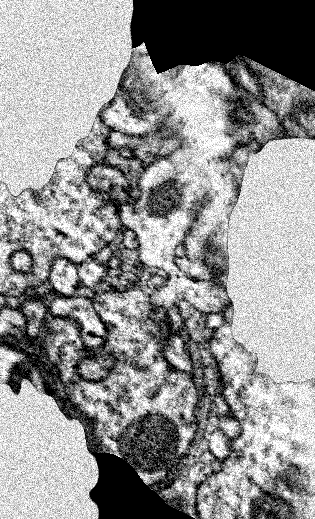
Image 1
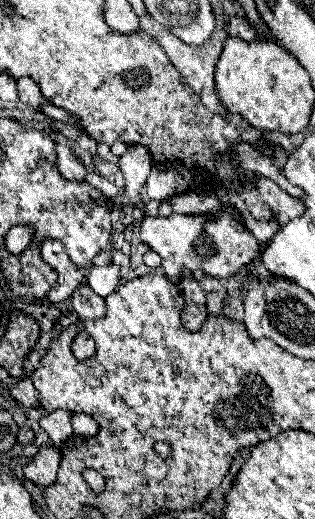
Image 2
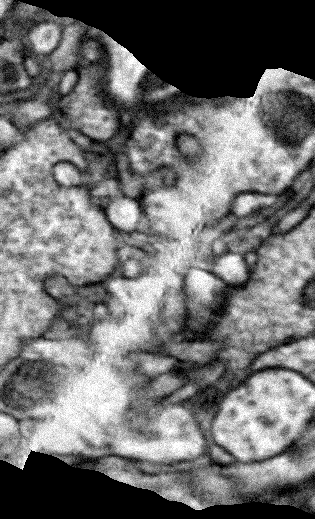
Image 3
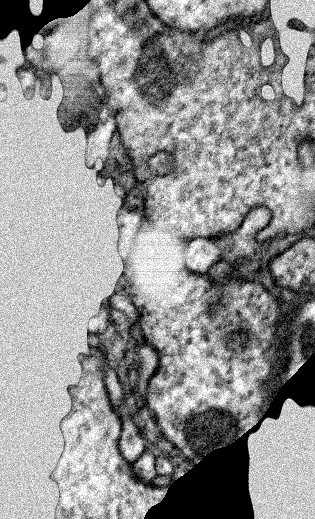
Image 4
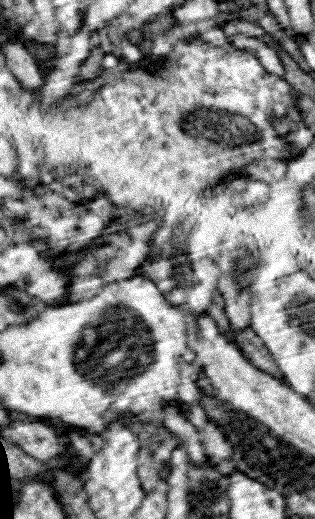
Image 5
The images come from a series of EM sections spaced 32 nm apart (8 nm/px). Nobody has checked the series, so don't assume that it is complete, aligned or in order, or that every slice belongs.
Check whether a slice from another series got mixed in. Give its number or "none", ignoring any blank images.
5

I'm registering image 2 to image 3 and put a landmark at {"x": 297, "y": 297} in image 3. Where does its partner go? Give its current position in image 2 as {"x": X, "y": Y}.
{"x": 143, "y": 92}

